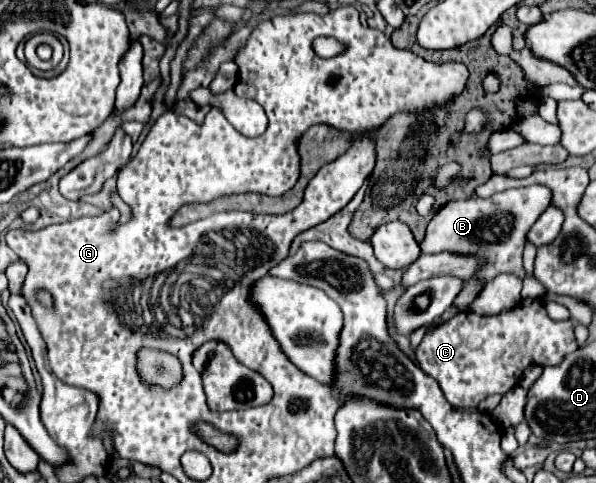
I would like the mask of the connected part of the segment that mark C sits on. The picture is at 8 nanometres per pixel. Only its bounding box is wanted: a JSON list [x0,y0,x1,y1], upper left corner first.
[419,298,577,408]

